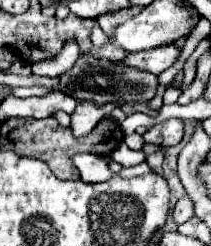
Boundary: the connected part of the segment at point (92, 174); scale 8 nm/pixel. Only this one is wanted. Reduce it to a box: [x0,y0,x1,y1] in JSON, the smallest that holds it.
[73,152,113,183]

